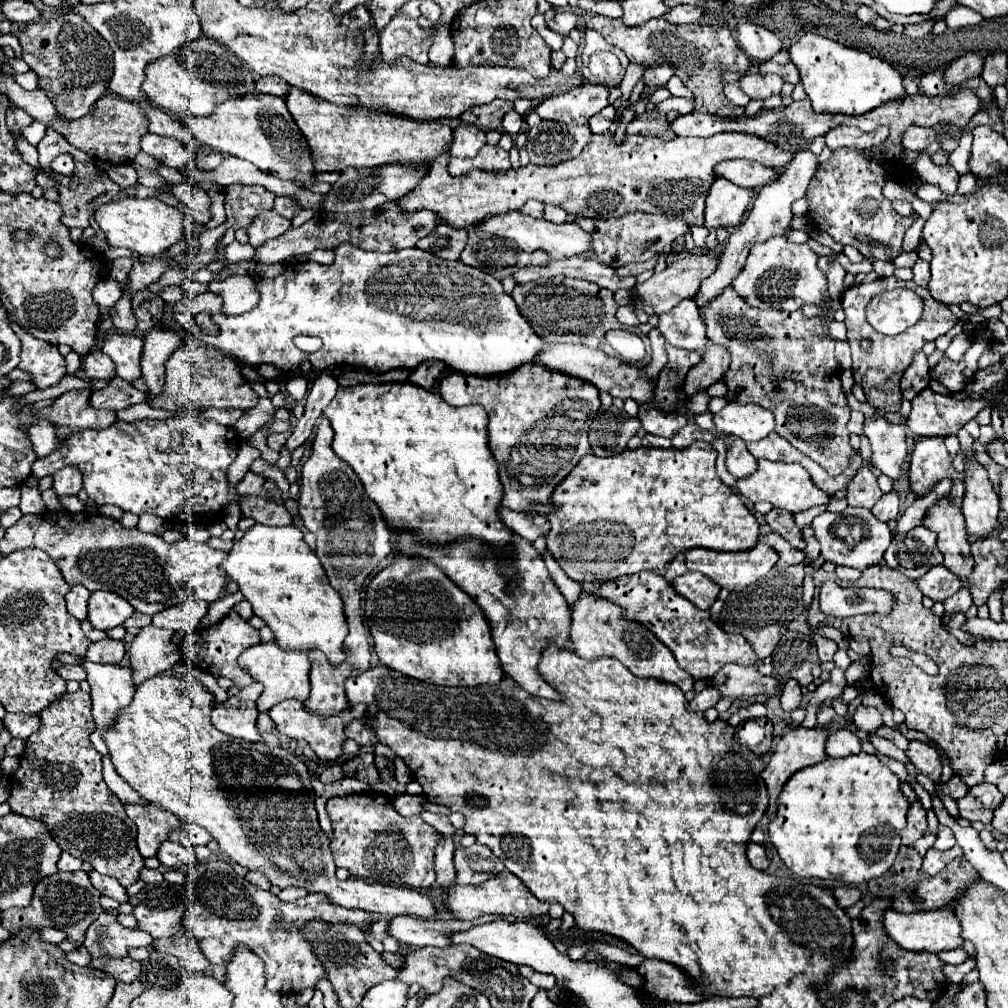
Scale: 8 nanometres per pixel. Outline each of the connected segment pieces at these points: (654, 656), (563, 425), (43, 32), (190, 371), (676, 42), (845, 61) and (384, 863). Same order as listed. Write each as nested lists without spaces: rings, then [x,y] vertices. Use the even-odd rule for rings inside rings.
[[[581,592],[579,600],[575,600],[573,604],[569,640],[573,644],[573,652],[585,660],[611,656],[623,662],[635,676],[665,680],[677,684],[683,692],[689,692],[695,684],[695,680],[679,668],[671,650],[651,630],[645,630],[645,626],[641,626],[639,622],[627,620],[621,606],[609,602],[607,598],[597,598],[591,592]]]
[[[527,364],[499,376],[451,372],[439,382],[439,394],[447,404],[483,404],[487,410],[489,450],[503,466],[501,504],[505,508],[533,512],[531,504],[549,502],[553,488],[575,468],[581,456],[591,454],[587,432],[601,402],[597,388],[585,380]]]
[[[69,10],[69,14],[53,14],[53,18],[45,16],[41,22],[29,22],[17,38],[23,48],[23,60],[37,72],[43,90],[47,90],[47,96],[55,102],[63,118],[85,116],[107,90],[113,74],[113,50],[77,12]],[[63,84],[69,84],[73,92],[63,92]]]
[[[183,344],[179,346],[171,358],[165,362],[165,390],[161,398],[153,398],[151,406],[153,408],[163,408],[163,410],[179,410],[183,406],[187,408],[253,408],[257,404],[257,394],[249,388],[247,380],[239,372],[237,360],[229,358],[227,354],[215,350],[215,348],[205,348],[203,344]]]
[[[591,16],[587,20],[587,28],[597,30],[607,42],[621,48],[629,62],[647,64],[647,66],[661,66],[669,64],[675,70],[675,76],[695,94],[695,104],[699,112],[717,114],[717,116],[741,116],[743,108],[735,106],[723,94],[723,84],[719,80],[721,70],[733,72],[747,72],[751,68],[751,60],[745,52],[737,46],[731,30],[725,24],[711,26],[711,24],[697,24],[697,26],[673,26],[665,18],[649,20],[641,26],[625,26],[621,20],[605,18],[605,16]]]
[[[805,32],[803,36],[799,36],[791,44],[789,54],[801,72],[801,84],[805,86],[815,112],[865,114],[887,100],[905,96],[901,74],[891,64],[869,56],[867,52],[847,48],[815,32]]]
[[[377,792],[331,798],[327,802],[327,812],[333,824],[331,852],[335,864],[349,870],[351,876],[411,888],[429,888],[437,880],[433,874],[433,860],[441,834],[419,814],[411,818],[401,816],[393,808],[391,798]]]

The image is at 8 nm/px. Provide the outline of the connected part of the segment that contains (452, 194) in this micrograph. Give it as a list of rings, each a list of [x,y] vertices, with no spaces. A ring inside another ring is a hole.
[[[727,132],[727,134],[715,134],[709,138],[673,138],[669,142],[661,138],[651,138],[651,136],[627,136],[623,144],[615,144],[613,134],[597,134],[585,146],[581,158],[561,162],[557,166],[523,166],[519,170],[507,170],[507,172],[483,172],[483,170],[473,170],[469,174],[463,174],[459,178],[449,176],[447,163],[450,155],[444,152],[433,162],[429,174],[419,182],[419,186],[409,192],[405,198],[401,198],[401,206],[407,212],[415,212],[419,208],[429,208],[439,212],[439,216],[453,228],[471,228],[473,224],[481,222],[483,218],[491,214],[503,214],[509,210],[519,210],[529,198],[537,198],[545,204],[559,204],[563,206],[569,214],[579,214],[579,216],[591,216],[591,218],[613,218],[621,216],[627,212],[653,212],[653,214],[669,214],[677,218],[685,218],[689,226],[703,226],[703,208],[705,208],[705,196],[709,192],[709,186],[713,184],[713,166],[723,160],[735,160],[735,158],[745,158],[745,160],[755,160],[761,162],[767,168],[783,168],[793,156],[783,152],[781,148],[763,142],[757,136],[741,134],[741,132]]]

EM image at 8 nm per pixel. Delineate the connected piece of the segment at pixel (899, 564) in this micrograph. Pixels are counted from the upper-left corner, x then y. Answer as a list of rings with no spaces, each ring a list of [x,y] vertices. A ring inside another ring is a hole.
[[[917,526],[905,534],[897,534],[893,536],[889,550],[885,552],[885,562],[899,574],[915,580],[931,566],[941,564],[937,538],[933,538],[933,532],[925,526]]]

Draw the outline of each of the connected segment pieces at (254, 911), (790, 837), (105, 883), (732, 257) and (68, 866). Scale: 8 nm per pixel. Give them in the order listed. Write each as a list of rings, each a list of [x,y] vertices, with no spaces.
[[[223,860],[193,866],[185,876],[185,890],[189,894],[189,908],[183,916],[187,936],[197,940],[199,948],[213,964],[227,964],[233,948],[247,944],[265,962],[269,990],[277,994],[295,994],[303,988],[315,988],[315,980],[325,978],[313,948],[299,934],[299,924],[315,918],[325,922],[353,922],[359,928],[367,928],[373,920],[365,910],[333,906],[325,894],[311,892],[295,902],[281,902],[271,890],[261,890],[237,876],[233,866]]]
[[[853,754],[845,758],[825,758],[819,764],[807,766],[789,778],[779,796],[779,808],[769,822],[771,846],[777,850],[783,864],[801,878],[835,880],[857,886],[887,872],[901,846],[901,828],[909,800],[899,790],[899,778],[875,754]]]
[[[97,870],[89,872],[89,878],[91,878],[91,884],[93,884],[101,894],[111,896],[111,898],[115,898],[115,900],[119,900],[119,902],[125,902],[125,900],[127,900],[127,892],[123,890],[123,886],[121,886],[115,878],[103,876],[103,874],[99,874]]]
[[[809,150],[799,152],[799,154],[785,166],[785,170],[781,172],[781,176],[779,176],[773,184],[769,184],[769,186],[765,186],[765,188],[759,190],[755,202],[753,202],[753,208],[749,210],[749,214],[745,216],[745,220],[741,222],[741,226],[737,226],[737,228],[733,230],[733,234],[729,236],[729,242],[727,242],[725,250],[719,254],[719,266],[717,266],[715,274],[711,274],[711,276],[701,284],[701,290],[699,290],[697,298],[695,298],[697,306],[705,306],[709,300],[713,300],[717,294],[721,294],[723,288],[731,286],[733,278],[743,270],[745,258],[747,258],[749,250],[753,248],[753,244],[767,242],[769,238],[773,238],[773,236],[777,236],[777,234],[783,234],[783,232],[789,228],[789,224],[791,224],[791,220],[793,220],[793,214],[791,214],[791,208],[789,208],[789,206],[791,206],[795,200],[799,200],[799,198],[805,196],[805,190],[807,190],[811,178],[815,176],[815,172],[817,172],[817,166],[819,166],[819,162],[817,162],[817,156],[815,156],[813,152],[809,152]]]
[[[63,852],[59,862],[57,862],[57,868],[61,872],[77,872],[77,870],[83,870],[83,872],[89,872],[93,870],[93,866],[89,866],[89,862],[85,860],[79,860],[79,858],[73,858],[69,852]]]

